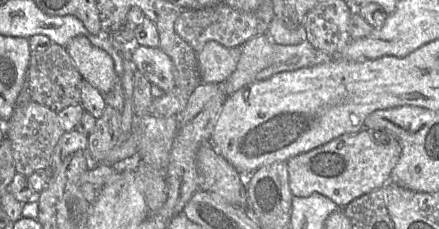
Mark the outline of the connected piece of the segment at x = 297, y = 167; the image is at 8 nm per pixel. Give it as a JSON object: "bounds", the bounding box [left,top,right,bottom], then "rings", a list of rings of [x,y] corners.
{"bounds":[286,128,401,208],"rings":[[[366,128],[343,134],[309,152],[290,158],[286,162],[289,187],[294,196],[307,197],[320,193],[334,201],[339,208],[344,208],[356,198],[384,187],[390,181],[401,152],[397,140],[389,144],[377,144]]]}

